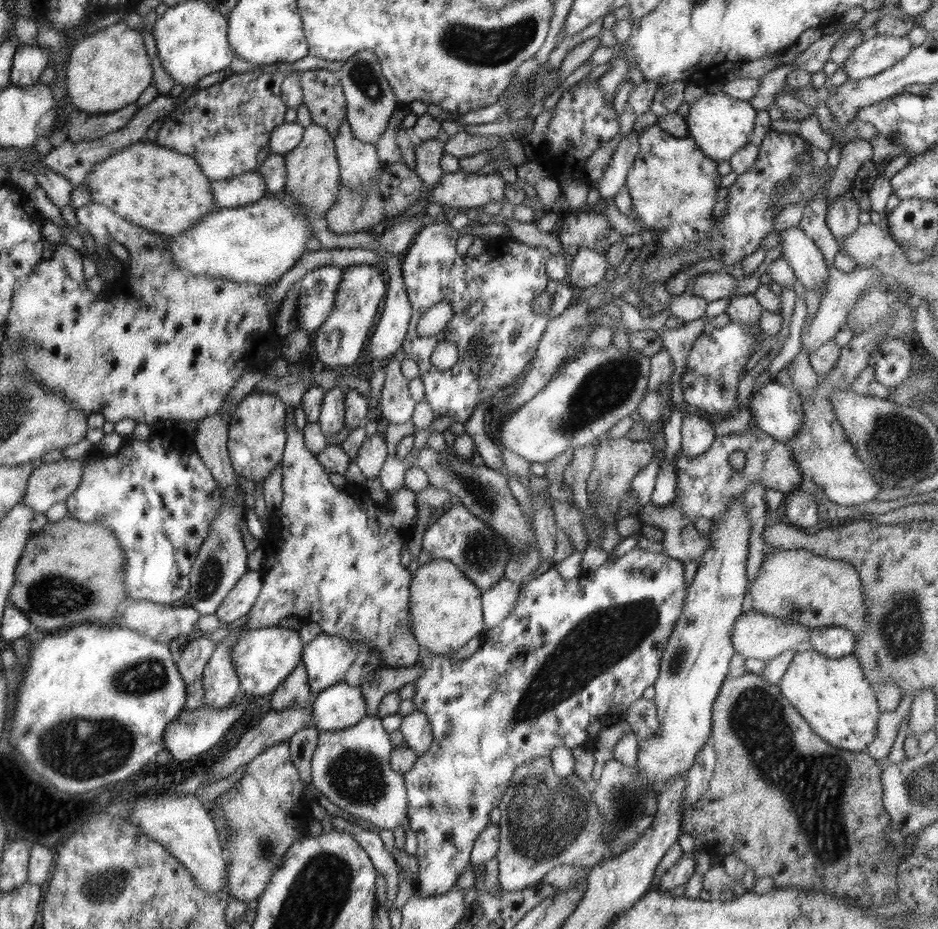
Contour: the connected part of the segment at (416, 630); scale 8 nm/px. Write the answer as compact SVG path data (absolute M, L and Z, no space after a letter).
M432 558L422 564L414 572L409 585L409 618L412 618L411 633L420 644L424 653L436 655L452 655L470 642L475 642L484 631L483 608L481 590L472 583L461 569L452 562L444 559Z

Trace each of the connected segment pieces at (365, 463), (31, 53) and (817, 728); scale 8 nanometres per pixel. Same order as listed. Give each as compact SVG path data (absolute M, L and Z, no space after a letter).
M376 433L366 437L362 446L358 449L354 458L358 468L368 479L376 478L381 471L382 465L388 458L388 447L386 439L382 434Z
M35 45L17 48L13 57L12 84L22 88L38 86L40 74L49 62L48 53Z
M806 646L790 661L777 685L812 730L828 744L864 752L876 738L877 720L881 715L879 704L873 685L866 680L858 658L853 655L833 659Z

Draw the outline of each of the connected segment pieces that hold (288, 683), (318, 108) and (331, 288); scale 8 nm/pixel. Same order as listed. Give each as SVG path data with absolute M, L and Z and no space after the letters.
M298 663L295 669L274 689L271 693L271 705L274 711L279 711L292 705L302 705L308 707L313 720L313 712L311 712L311 702L314 693L309 687L309 678L304 663Z
M316 69L301 72L299 76L301 76L299 80L302 85L303 104L308 107L312 122L326 128L334 137L346 116L346 98L340 85L339 75L330 70Z
M334 265L315 268L295 282L298 295L294 321L309 335L318 330L334 308L337 288L345 268Z

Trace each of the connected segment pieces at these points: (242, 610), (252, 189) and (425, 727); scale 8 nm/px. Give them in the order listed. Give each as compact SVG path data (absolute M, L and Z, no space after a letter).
M249 571L226 595L224 602L215 612L223 623L231 623L247 615L261 591L262 571Z
M256 171L246 172L233 179L212 182L216 208L236 208L257 203L269 193L266 190L265 177Z
M414 710L403 716L399 729L402 732L404 742L418 756L424 754L424 751L427 751L427 748L432 744L434 735L431 724L423 712Z

